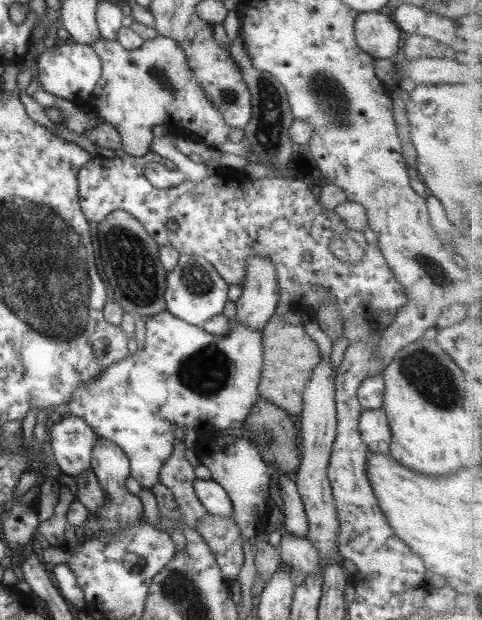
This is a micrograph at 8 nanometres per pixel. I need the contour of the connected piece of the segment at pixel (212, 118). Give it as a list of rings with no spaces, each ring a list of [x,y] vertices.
[[[99,35],[99,39],[95,39],[90,45],[101,58],[103,65],[103,74],[93,90],[90,102],[102,121],[111,123],[121,134],[122,149],[127,156],[143,157],[149,152],[154,138],[152,129],[158,125],[166,125],[171,137],[175,139],[190,138],[207,145],[208,148],[229,141],[231,127],[225,123],[221,111],[213,107],[211,99],[207,99],[187,63],[183,48],[174,39],[158,35],[152,40],[144,40],[139,49],[129,51],[117,40],[111,41]]]

